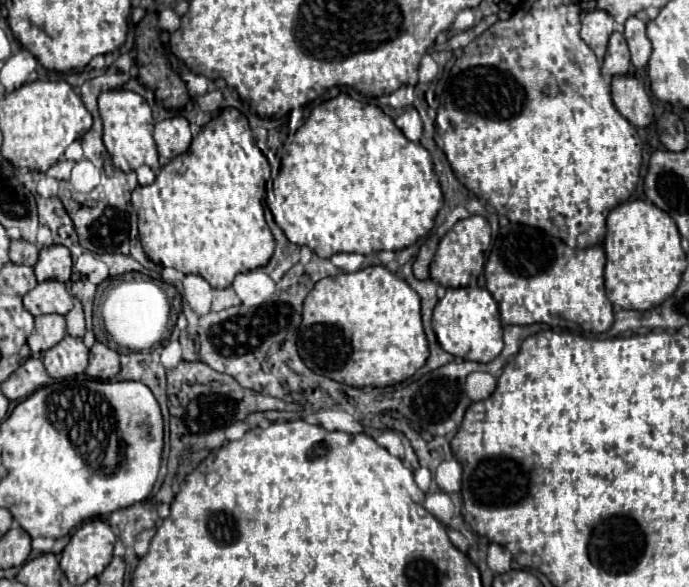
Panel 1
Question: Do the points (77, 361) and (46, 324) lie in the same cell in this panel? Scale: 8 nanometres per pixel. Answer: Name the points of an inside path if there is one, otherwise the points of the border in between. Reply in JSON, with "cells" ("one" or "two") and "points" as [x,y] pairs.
{"cells":"two","points":[[41,356],[51,347],[57,345],[66,334]]}

